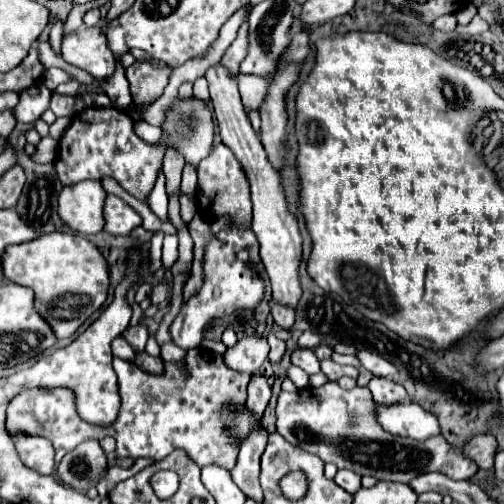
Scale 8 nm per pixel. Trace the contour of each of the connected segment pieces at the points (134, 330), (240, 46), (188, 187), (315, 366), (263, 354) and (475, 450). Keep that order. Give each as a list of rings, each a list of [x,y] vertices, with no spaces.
[[[136,325],[136,327],[128,327],[124,331],[124,337],[128,339],[128,343],[132,345],[134,351],[142,351],[148,339],[148,327],[146,325]]]
[[[246,13],[244,23],[238,29],[238,37],[234,39],[234,43],[226,49],[226,53],[222,57],[222,63],[230,69],[232,75],[236,75],[238,65],[246,57],[246,53],[248,53],[248,13]]]
[[[186,163],[182,171],[182,193],[190,195],[192,201],[196,201],[194,189],[196,189],[196,167],[192,167],[192,163]]]
[[[302,347],[294,349],[292,355],[290,355],[290,363],[302,367],[302,369],[304,369],[306,373],[310,373],[310,375],[320,371],[320,361],[316,359],[316,355],[314,355],[312,349],[302,349]]]
[[[256,335],[240,339],[234,347],[230,347],[224,353],[226,367],[248,375],[256,373],[266,359],[268,359],[268,343],[264,337],[256,337]]]
[[[482,433],[474,435],[464,447],[464,455],[472,459],[478,469],[490,469],[494,465],[494,455],[496,455],[496,439],[492,433]]]

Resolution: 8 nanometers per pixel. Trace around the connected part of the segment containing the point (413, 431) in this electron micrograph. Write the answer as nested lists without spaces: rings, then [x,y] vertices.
[[[406,401],[406,403],[390,405],[390,407],[378,405],[376,413],[378,413],[380,425],[392,435],[420,439],[420,441],[440,435],[438,419],[416,403]]]

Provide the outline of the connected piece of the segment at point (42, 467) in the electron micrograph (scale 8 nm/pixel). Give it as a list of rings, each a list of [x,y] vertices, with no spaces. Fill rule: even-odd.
[[[21,433],[12,436],[11,439],[26,467],[30,467],[30,469],[34,469],[42,475],[52,475],[54,473],[54,467],[56,467],[54,447],[48,439]]]

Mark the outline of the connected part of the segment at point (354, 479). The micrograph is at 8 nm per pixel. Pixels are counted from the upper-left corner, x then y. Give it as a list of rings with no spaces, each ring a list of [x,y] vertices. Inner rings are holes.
[[[340,469],[334,477],[334,483],[338,483],[344,491],[354,495],[360,489],[360,475],[356,475],[354,471],[348,471],[348,469]]]

